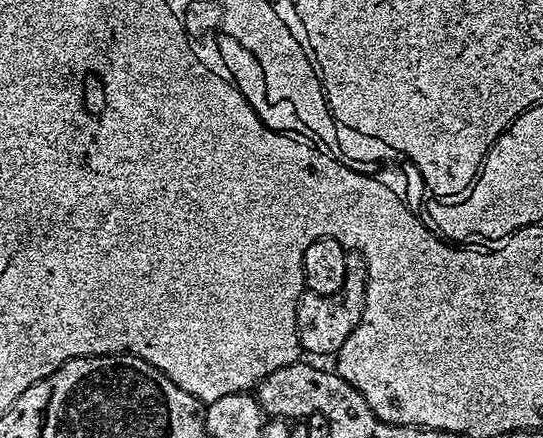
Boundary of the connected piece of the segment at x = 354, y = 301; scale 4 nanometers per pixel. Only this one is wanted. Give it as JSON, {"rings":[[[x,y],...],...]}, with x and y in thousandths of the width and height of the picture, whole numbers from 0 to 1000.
{"rings":[[[641,575],[635,591],[635,646],[628,646],[628,664],[613,674],[584,674],[582,669],[560,667],[547,692],[547,765],[551,767],[551,792],[560,808],[582,806],[587,815],[602,815],[622,808],[624,795],[645,774],[657,737],[669,717],[669,694],[676,689],[676,603],[669,598],[663,578]]]}

